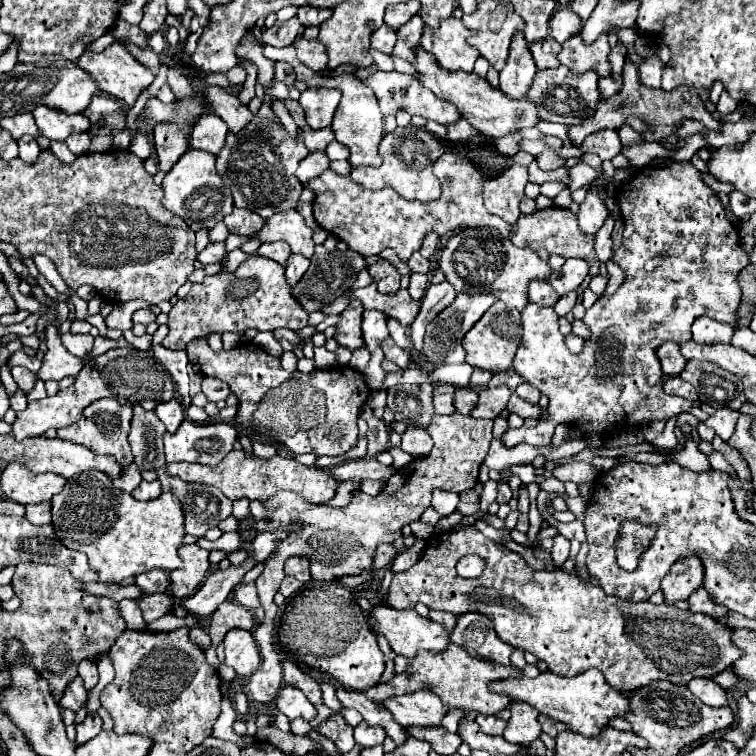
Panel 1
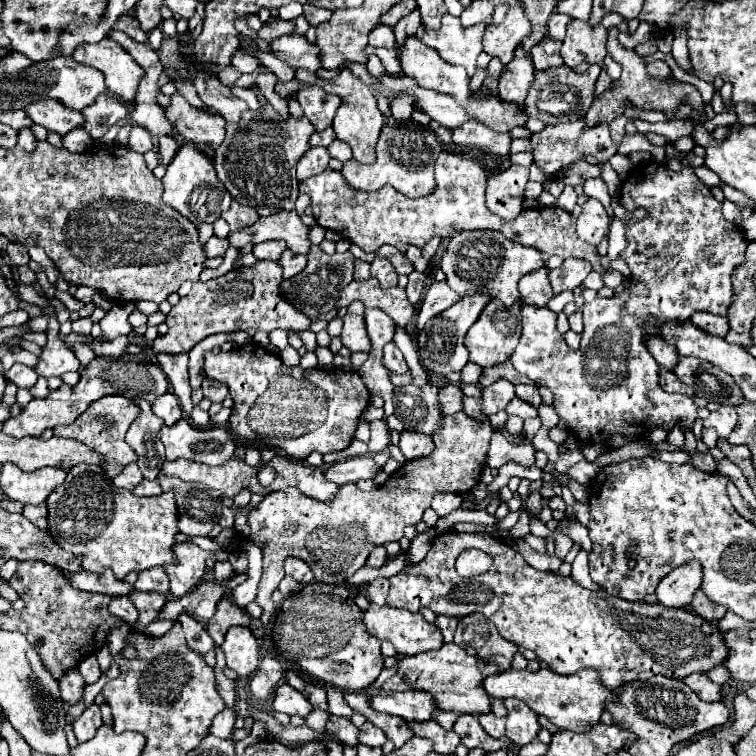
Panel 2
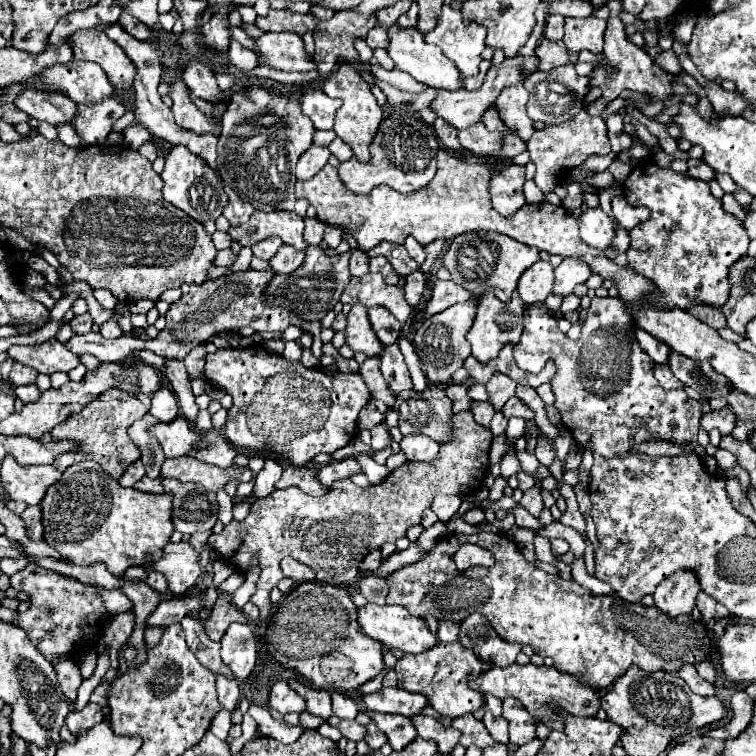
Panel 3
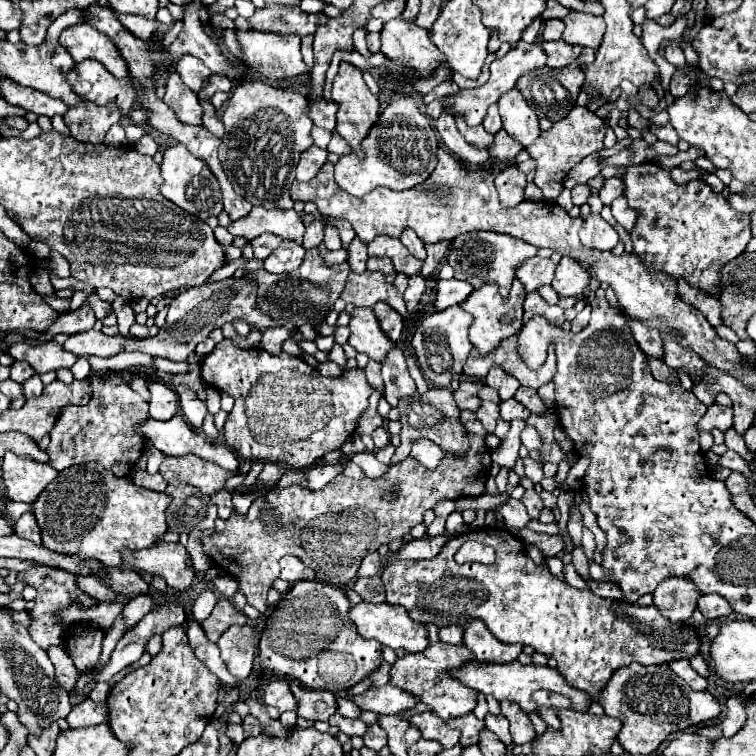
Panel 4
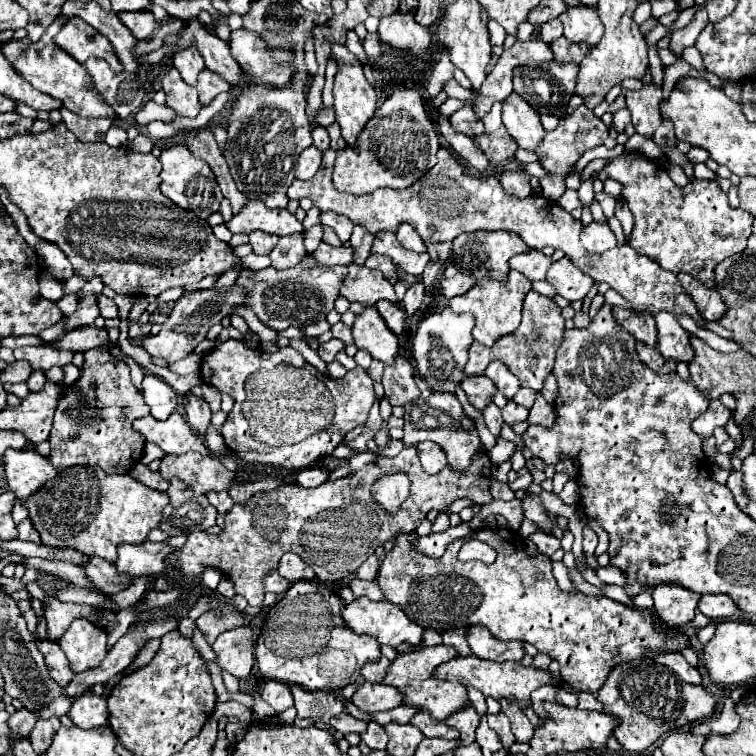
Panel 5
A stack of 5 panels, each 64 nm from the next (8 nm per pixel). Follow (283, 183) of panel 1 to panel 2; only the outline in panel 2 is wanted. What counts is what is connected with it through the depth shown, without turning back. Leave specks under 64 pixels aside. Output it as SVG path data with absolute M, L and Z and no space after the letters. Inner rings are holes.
M270 102L266 104L260 104L258 110L244 110L244 116L240 118L240 124L236 128L226 128L226 138L224 142L216 148L216 154L214 154L214 166L216 166L216 172L218 172L218 178L220 182L226 186L226 190L244 206L252 206L256 208L256 212L260 216L268 216L268 214L276 214L280 210L294 210L294 202L298 198L298 178L296 178L296 162L300 160L300 156L310 148L308 140L310 136L314 134L314 126L312 122L302 116L302 118L294 118L292 114L288 114L288 118L282 118L274 106ZM258 124L264 132L268 132L268 128L272 126L272 134L264 134L264 136L276 136L274 134L274 128L278 128L280 124L280 130L288 128L288 138L258 138Z

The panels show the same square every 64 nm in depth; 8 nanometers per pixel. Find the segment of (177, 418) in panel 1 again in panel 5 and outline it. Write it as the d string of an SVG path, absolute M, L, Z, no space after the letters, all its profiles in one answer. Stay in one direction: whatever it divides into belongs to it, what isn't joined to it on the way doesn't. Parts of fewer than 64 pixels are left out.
M152 374L144 376L140 394L144 396L144 402L150 406L150 414L156 420L166 420L178 404L178 394L162 378Z

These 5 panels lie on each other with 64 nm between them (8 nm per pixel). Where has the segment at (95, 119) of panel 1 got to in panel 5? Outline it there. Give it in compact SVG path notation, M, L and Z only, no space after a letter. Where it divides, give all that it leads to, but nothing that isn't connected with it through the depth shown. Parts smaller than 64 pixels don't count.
M64 106L60 108L60 114L62 114L62 120L64 124L74 132L74 136L82 142L102 142L108 128L112 126L112 120L110 118L98 118L98 120L86 120L86 118L80 118L72 112L68 112Z

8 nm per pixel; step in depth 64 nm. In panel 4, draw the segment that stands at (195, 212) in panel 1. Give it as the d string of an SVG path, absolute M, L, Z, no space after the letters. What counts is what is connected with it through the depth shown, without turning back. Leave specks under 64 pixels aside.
M176 144L176 146L170 146L164 150L162 178L164 178L164 184L160 186L162 196L168 198L170 202L174 202L176 206L184 208L186 212L198 216L200 220L208 220L210 216L218 216L222 212L222 194L220 194L218 180L214 178L214 174L206 166L206 162L202 162L200 158L190 154L184 144Z

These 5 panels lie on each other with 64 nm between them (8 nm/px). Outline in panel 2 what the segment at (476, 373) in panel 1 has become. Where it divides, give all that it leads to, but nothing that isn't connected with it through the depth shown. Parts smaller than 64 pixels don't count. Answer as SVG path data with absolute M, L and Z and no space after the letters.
M468 362L461 371L461 383L471 384L477 383L480 375L482 374L482 369L477 364Z

